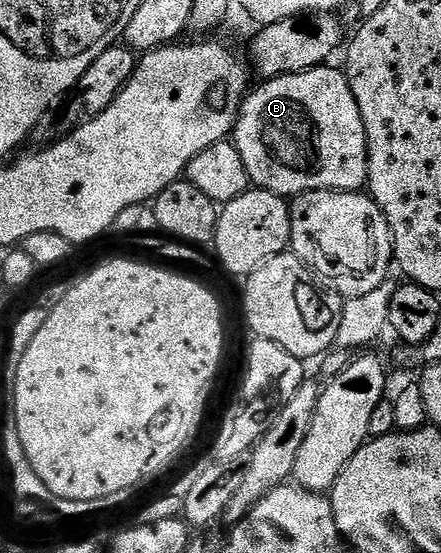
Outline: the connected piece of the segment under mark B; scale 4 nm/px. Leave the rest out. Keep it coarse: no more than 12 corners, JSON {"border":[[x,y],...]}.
{"border":[[341,67],[247,91],[232,143],[283,198],[367,187]]}

